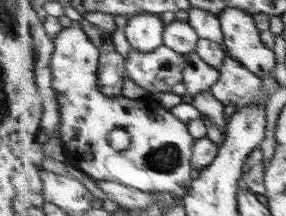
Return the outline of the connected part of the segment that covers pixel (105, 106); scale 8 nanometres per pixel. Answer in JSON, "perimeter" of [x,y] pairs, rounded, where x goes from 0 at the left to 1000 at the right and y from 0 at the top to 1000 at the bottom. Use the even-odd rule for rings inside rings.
{"perimeter":[[[276,116],[189,130],[185,167],[192,236],[178,315],[210,495],[217,583],[206,639],[234,681],[241,745],[350,838],[413,843],[503,894],[601,884],[650,907],[668,870],[654,806],[675,778],[675,704],[692,648],[657,616],[650,574],[538,454],[364,440],[343,403],[350,227]],[[413,593],[434,593],[462,625],[462,657],[434,699],[399,690],[381,657],[381,620]]]}

